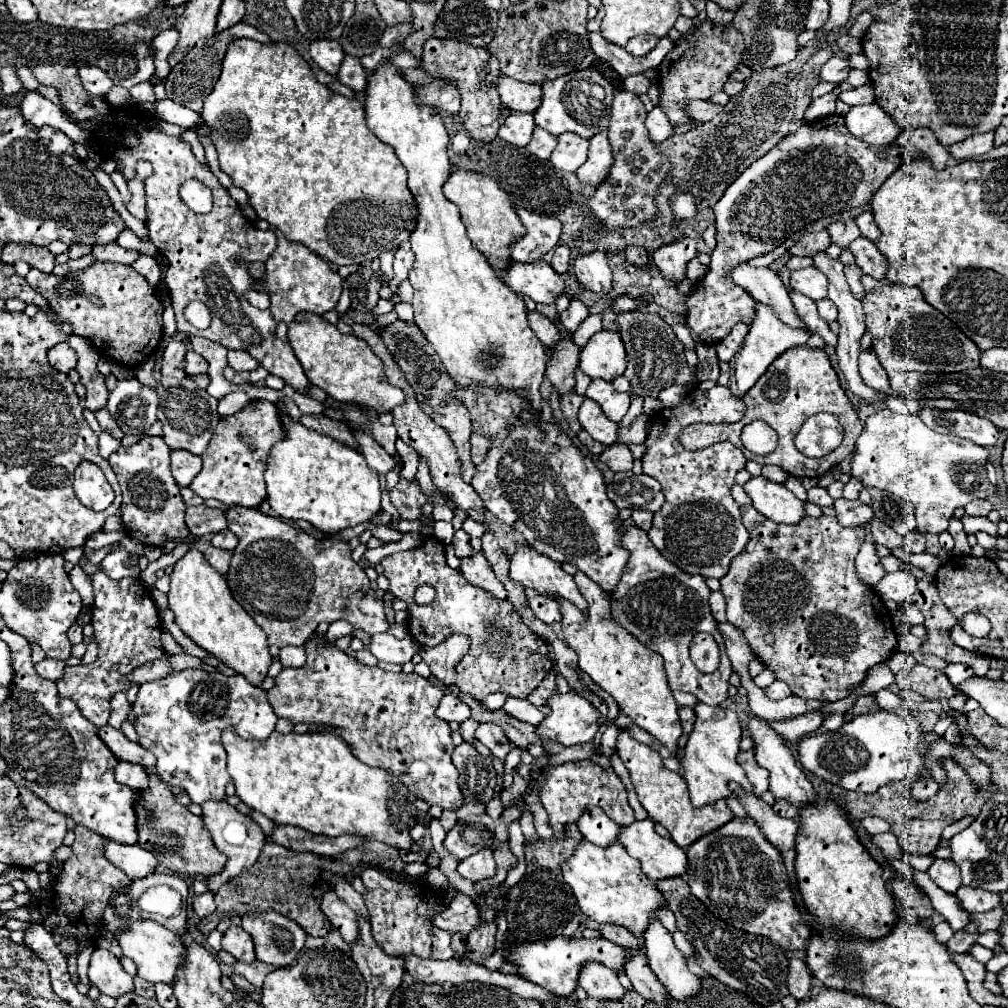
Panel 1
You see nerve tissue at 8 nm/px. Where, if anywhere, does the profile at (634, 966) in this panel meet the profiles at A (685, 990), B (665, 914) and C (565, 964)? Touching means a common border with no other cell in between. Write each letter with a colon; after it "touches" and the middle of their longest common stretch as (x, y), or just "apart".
A: touches (655, 973)
B: apart
C: touches (626, 960)

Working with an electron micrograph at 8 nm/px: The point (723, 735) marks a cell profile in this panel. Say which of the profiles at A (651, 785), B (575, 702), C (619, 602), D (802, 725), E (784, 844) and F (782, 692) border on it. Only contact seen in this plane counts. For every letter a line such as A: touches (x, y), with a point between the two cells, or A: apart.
A: touches (690, 798)
B: apart
C: touches (708, 704)
D: apart
E: touches (739, 784)
F: apart

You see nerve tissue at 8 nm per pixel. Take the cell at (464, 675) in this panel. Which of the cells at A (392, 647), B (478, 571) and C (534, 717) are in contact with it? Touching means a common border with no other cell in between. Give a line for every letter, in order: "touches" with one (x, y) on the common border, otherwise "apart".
A: touches (415, 640)
B: touches (480, 587)
C: touches (517, 696)

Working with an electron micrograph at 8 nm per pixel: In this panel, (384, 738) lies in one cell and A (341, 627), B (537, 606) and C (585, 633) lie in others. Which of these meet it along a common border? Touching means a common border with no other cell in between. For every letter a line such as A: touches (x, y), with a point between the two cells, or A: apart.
A: touches (328, 640)
B: apart
C: apart

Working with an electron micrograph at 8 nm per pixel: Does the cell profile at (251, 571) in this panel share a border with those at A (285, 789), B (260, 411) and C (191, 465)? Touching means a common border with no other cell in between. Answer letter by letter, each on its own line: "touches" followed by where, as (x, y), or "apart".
A: apart
B: touches (240, 505)
C: apart

